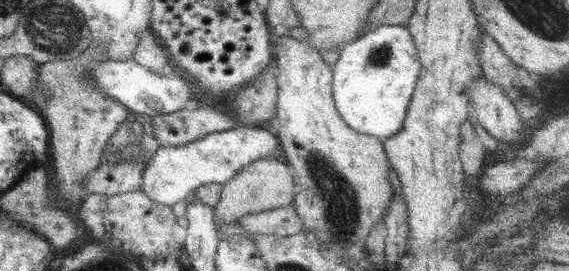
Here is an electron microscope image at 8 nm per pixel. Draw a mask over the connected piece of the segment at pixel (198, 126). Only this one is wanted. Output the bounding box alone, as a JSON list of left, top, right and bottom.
[150,105,238,147]

